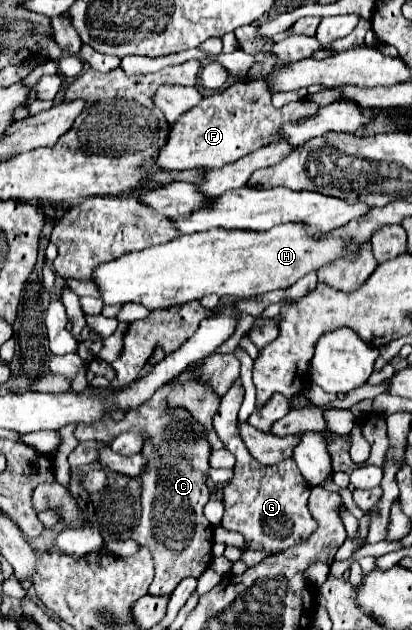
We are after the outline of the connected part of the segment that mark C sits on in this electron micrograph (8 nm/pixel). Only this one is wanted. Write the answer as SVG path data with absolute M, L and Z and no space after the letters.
M192 372L180 374L172 386L162 386L160 390L156 390L156 394L148 402L144 402L144 406L138 406L136 410L128 410L128 414L122 420L112 420L108 416L108 418L100 418L100 422L94 422L92 426L78 426L74 432L74 436L80 442L82 440L96 440L102 444L110 444L118 436L118 432L136 430L136 432L142 432L146 436L146 444L144 444L142 454L148 458L148 470L144 470L144 474L142 474L142 518L140 518L140 524L134 532L136 534L134 538L138 540L138 544L146 546L152 552L156 576L154 576L154 582L150 584L150 594L154 594L154 596L172 594L174 588L188 576L200 578L212 560L214 526L206 520L206 516L202 512L204 504L210 500L206 478L208 478L208 468L210 468L208 458L210 458L212 450L208 446L204 430L192 420L192 416L182 408L168 408L168 404L166 404L168 392L176 384L184 384L190 376L192 376Z

